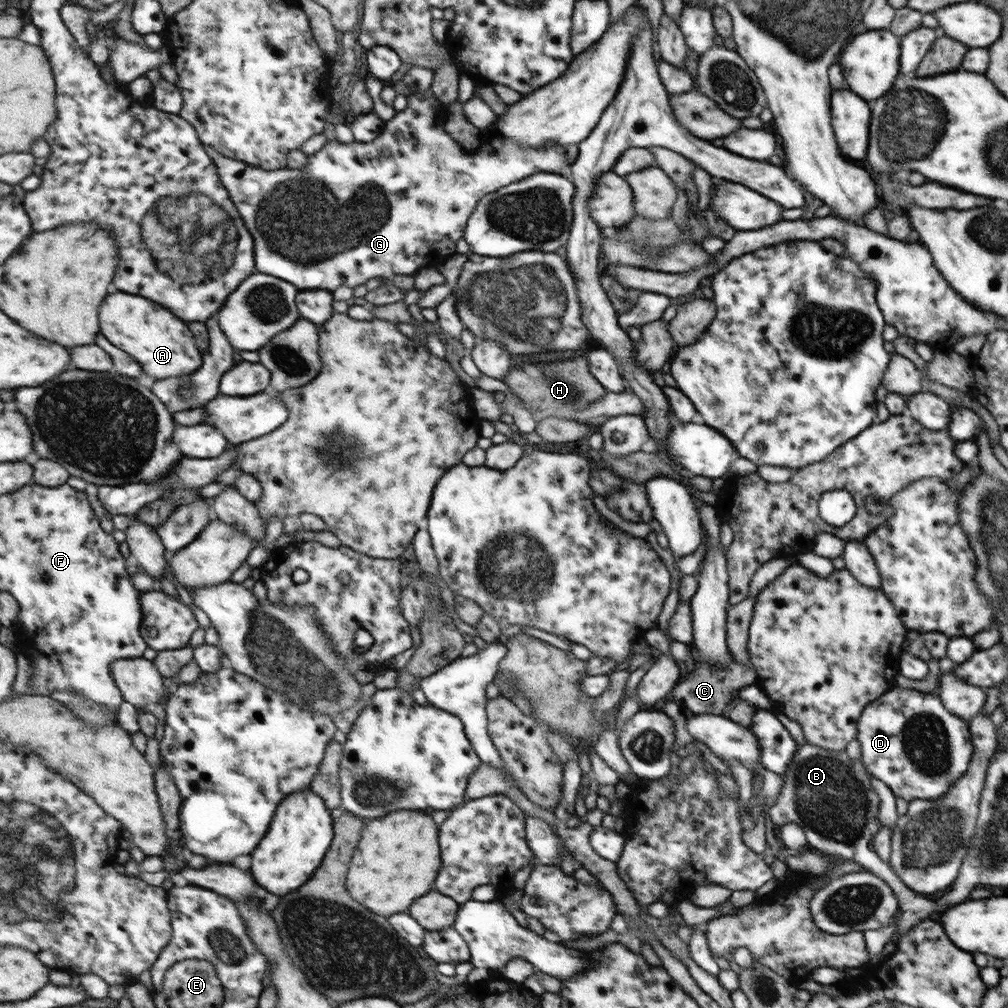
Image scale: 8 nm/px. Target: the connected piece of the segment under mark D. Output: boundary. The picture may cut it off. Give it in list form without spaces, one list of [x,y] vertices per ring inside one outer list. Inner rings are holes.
[[[894,688],[893,690],[888,690],[883,693],[882,696],[876,698],[875,701],[871,701],[869,705],[866,705],[865,711],[862,712],[861,716],[858,718],[857,729],[857,736],[854,740],[857,740],[859,743],[859,761],[865,766],[867,774],[870,774],[873,780],[880,780],[897,798],[901,798],[901,800],[905,800],[905,802],[908,803],[915,798],[925,798],[931,801],[944,796],[944,794],[950,790],[951,785],[967,772],[968,764],[970,764],[972,754],[974,754],[974,746],[970,741],[971,734],[969,731],[969,723],[959,718],[957,715],[952,715],[950,711],[942,705],[942,701],[937,694],[921,693],[915,689]]]

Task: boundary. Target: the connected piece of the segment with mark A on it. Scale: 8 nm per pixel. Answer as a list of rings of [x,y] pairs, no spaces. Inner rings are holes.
[[[115,292],[107,302],[103,302],[101,310],[101,326],[103,334],[121,350],[129,352],[145,370],[145,374],[163,380],[173,376],[193,374],[201,368],[203,356],[195,344],[193,332],[187,322],[177,318],[171,310],[147,300],[143,296],[133,296],[125,292]]]

